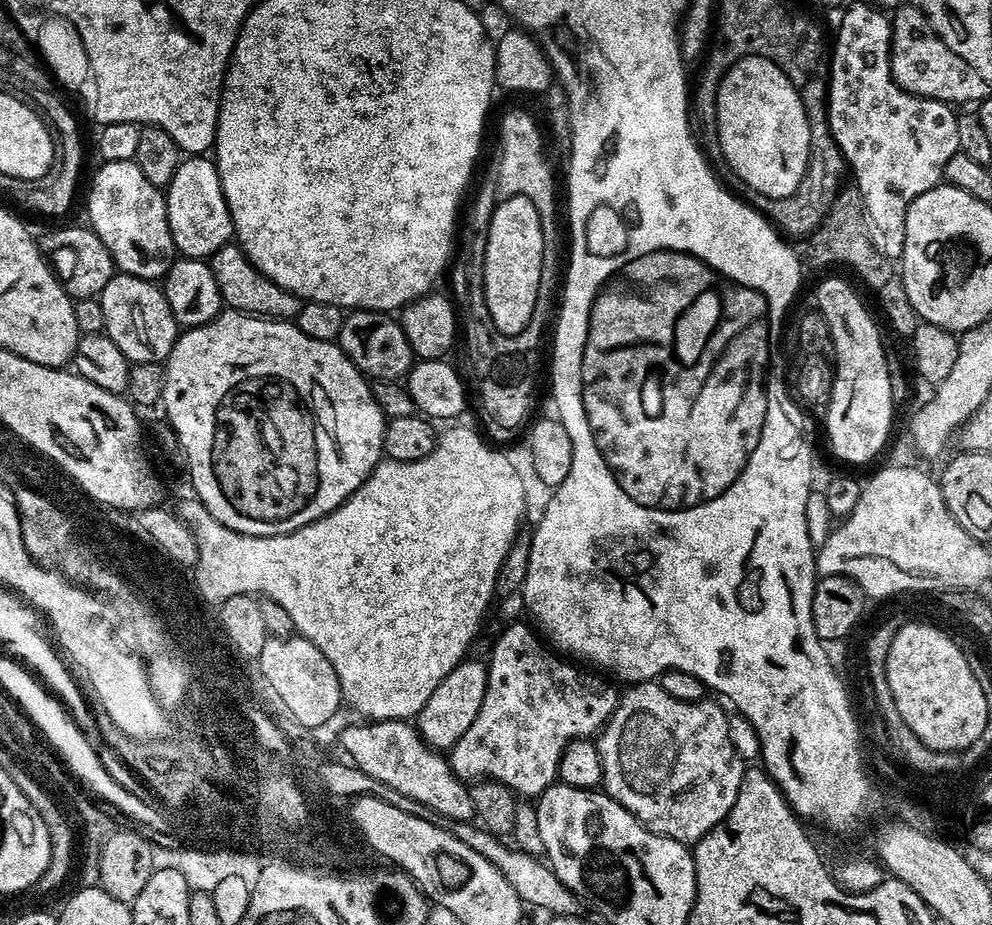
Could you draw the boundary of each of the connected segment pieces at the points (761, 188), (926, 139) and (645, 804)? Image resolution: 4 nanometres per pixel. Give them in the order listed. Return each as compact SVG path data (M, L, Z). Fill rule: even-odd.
M747 56L745 60L739 60L736 65L724 75L720 82L720 88L714 94L716 102L716 131L720 137L720 148L724 151L724 159L732 168L733 173L741 180L739 183L745 188L762 194L766 198L790 198L800 187L804 181L804 175L808 173L808 164L812 160L812 134L810 132L810 122L806 114L806 106L800 97L800 91L793 86L790 78L786 78L786 74L778 67L774 66L774 62L770 62L761 56Z
M875 3L871 4L852 4L848 8L848 13L844 16L844 21L840 24L840 33L834 36L834 47L830 52L830 63L832 65L832 74L828 86L828 121L832 127L834 138L842 150L847 167L856 175L855 187L858 189L860 196L864 199L864 205L868 211L868 219L872 222L875 235L879 237L878 243L884 249L885 254L892 260L900 262L904 259L904 247L906 246L906 218L910 206L922 194L930 190L941 187L945 183L947 167L950 160L962 152L960 146L960 120L956 117L957 109L951 104L943 104L930 98L922 98L902 90L892 73L892 22L887 11L881 10Z
M656 682L637 684L629 687L627 689L628 693L625 691L623 695L621 695L620 707L616 709L616 713L619 714L621 720L626 720L626 722L624 722L626 726L624 726L624 730L622 730L622 736L614 736L614 739L620 743L620 746L624 746L626 749L626 762L628 762L628 764L626 764L626 768L621 770L612 766L607 767L602 777L602 783L604 783L602 788L607 795L615 798L622 807L631 810L654 834L665 836L679 844L695 846L699 844L701 840L705 840L706 837L728 817L730 810L734 810L734 806L738 802L738 794L742 790L746 763L744 764L743 758L736 753L736 744L732 741L732 724L728 721L727 714L724 713L718 705L711 704L708 700L702 701L701 704L691 704L688 700L679 700L678 697L671 696L666 689L659 688L660 686L661 685Z

